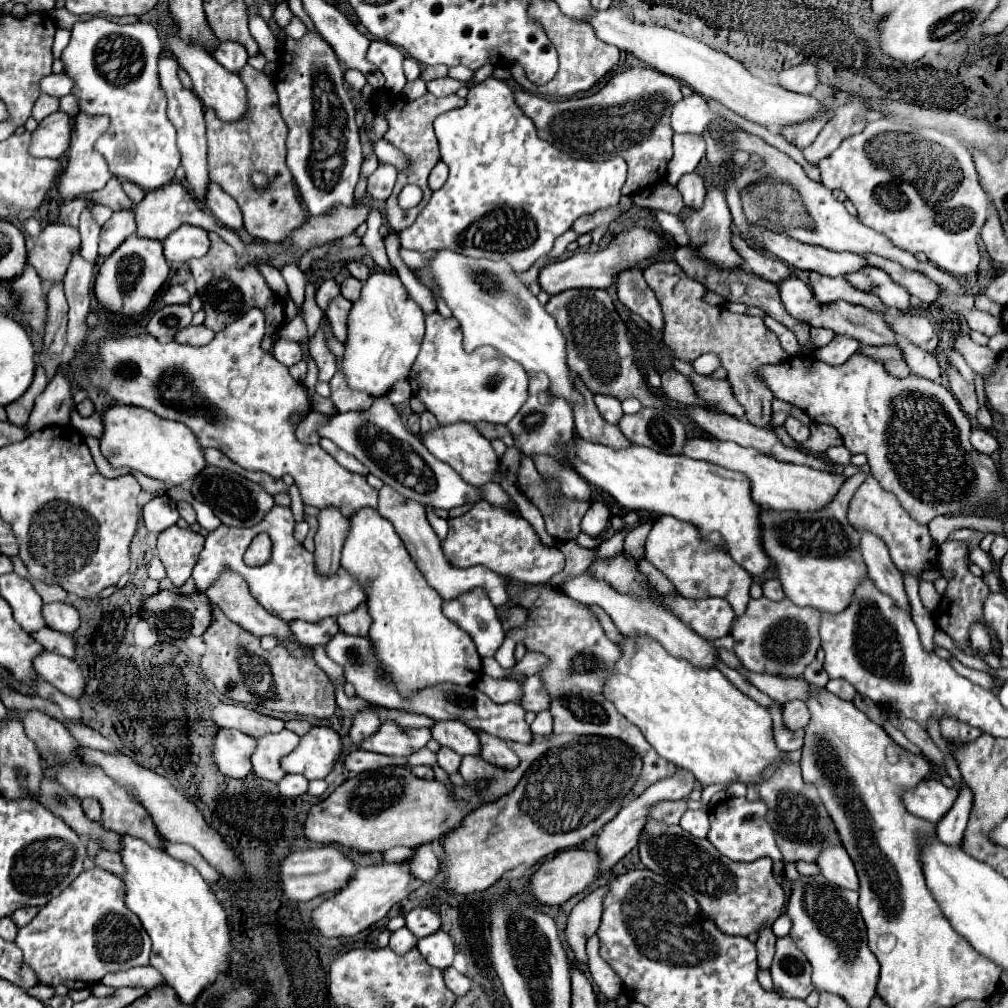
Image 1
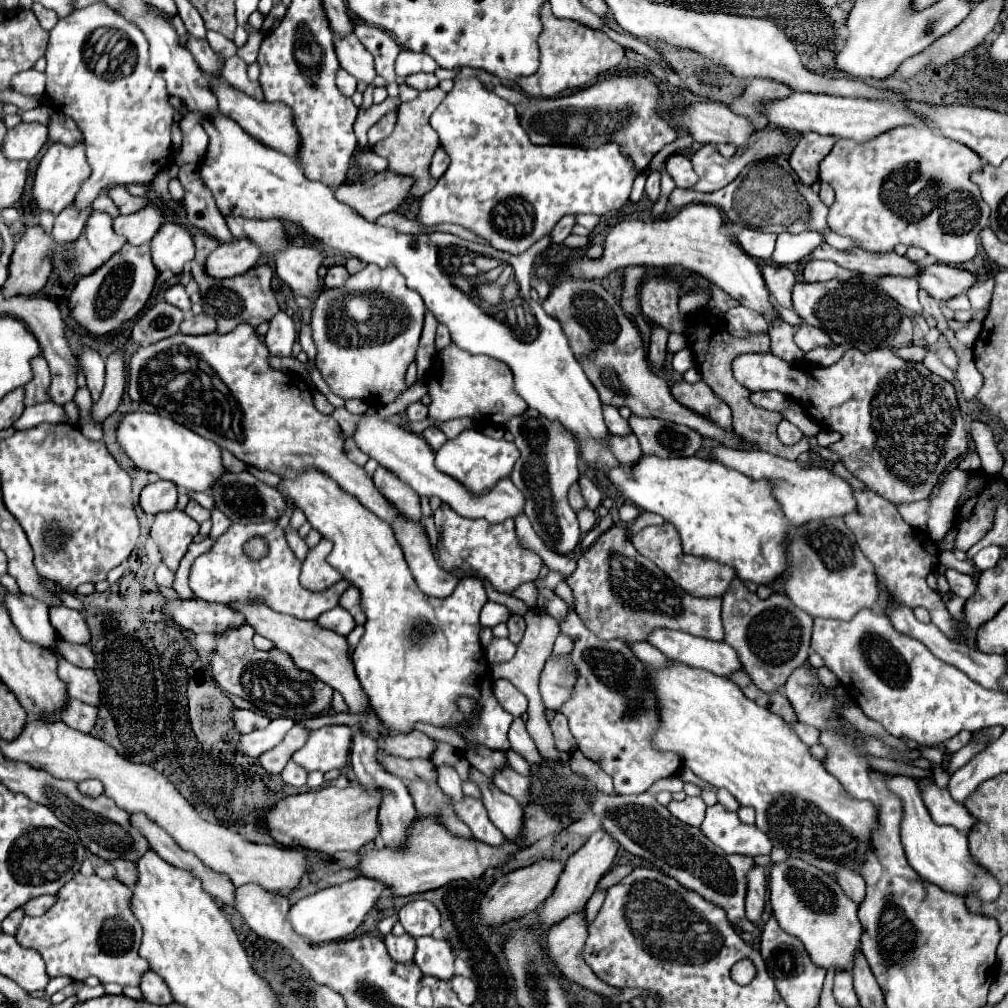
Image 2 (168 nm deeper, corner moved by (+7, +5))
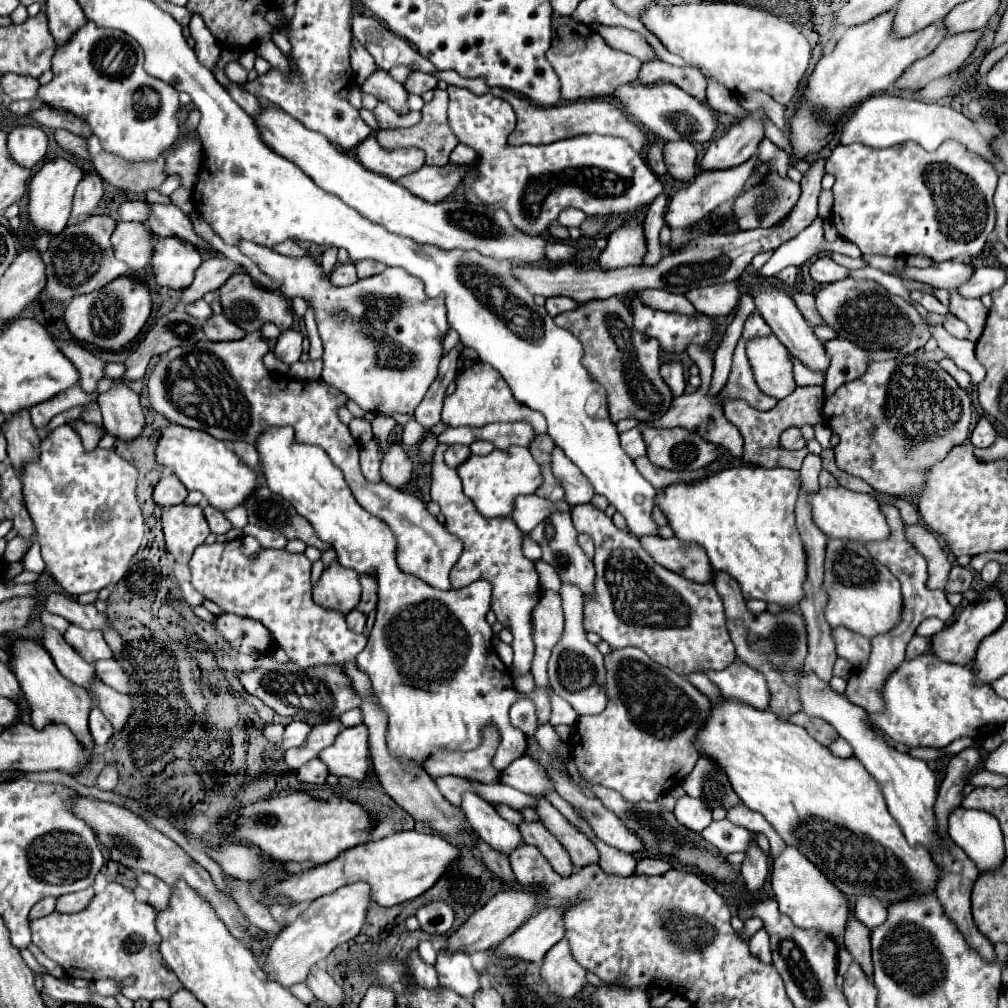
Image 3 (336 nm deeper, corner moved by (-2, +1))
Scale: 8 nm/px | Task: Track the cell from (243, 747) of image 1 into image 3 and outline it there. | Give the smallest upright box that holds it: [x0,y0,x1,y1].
[277,722,311,750]

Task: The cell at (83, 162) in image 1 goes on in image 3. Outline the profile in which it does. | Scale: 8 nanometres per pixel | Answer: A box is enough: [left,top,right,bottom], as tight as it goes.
[29,158,83,236]

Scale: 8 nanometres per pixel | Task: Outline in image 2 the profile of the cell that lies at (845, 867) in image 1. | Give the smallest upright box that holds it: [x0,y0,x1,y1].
[836,868,866,902]

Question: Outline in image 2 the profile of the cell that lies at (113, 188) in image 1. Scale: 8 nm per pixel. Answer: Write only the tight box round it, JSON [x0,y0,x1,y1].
[108,186,148,214]

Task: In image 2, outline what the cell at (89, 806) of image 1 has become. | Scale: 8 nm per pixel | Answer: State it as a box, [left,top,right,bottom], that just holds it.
[78,780,104,798]

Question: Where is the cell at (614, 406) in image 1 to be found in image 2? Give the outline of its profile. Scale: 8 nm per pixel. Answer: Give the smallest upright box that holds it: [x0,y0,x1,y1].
[602,404,630,436]

